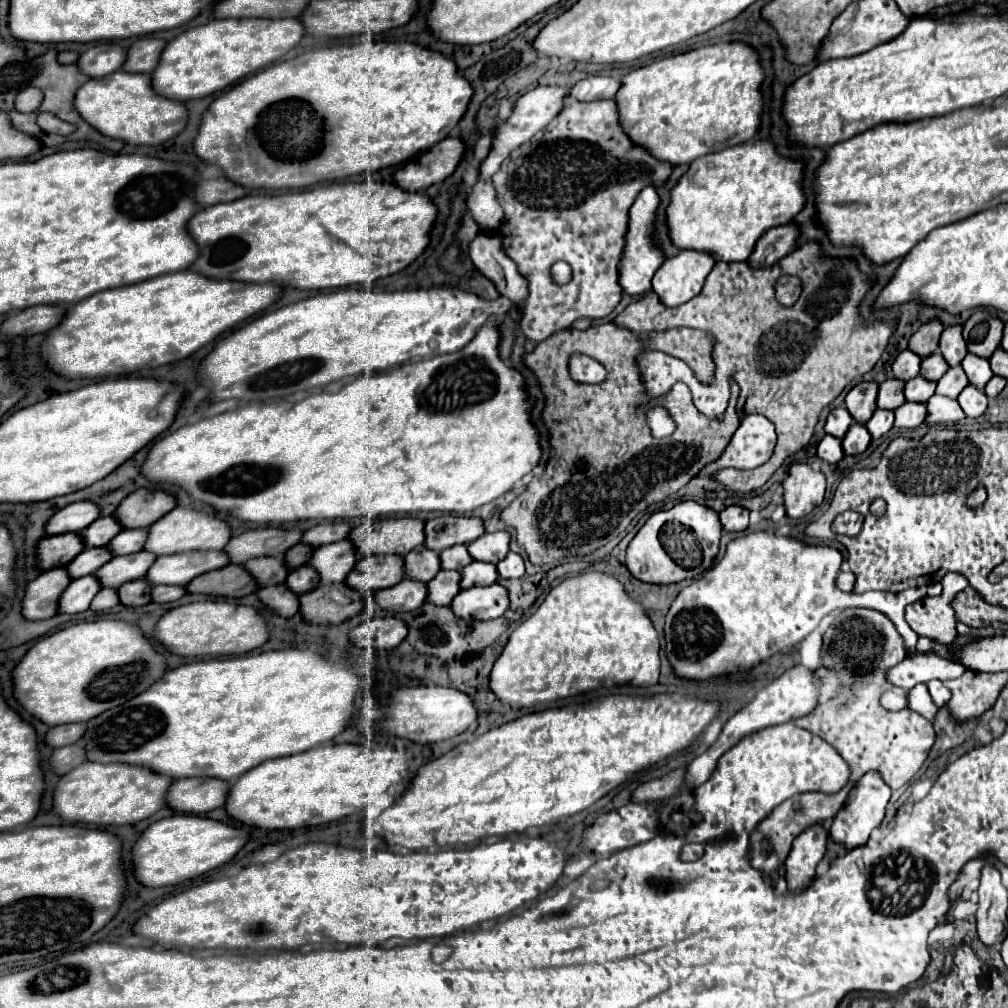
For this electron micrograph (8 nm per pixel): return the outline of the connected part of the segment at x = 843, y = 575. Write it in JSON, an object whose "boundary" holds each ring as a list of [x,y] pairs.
{"boundary":[[[840,571],[840,573],[838,573],[838,579],[836,579],[836,585],[838,585],[838,589],[842,589],[842,591],[852,591],[854,581],[856,581],[856,577],[854,577],[852,571]]]}

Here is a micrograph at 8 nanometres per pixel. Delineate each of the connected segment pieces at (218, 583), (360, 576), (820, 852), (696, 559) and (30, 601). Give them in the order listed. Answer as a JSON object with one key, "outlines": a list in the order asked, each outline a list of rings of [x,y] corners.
{"outlines":[[[[226,565],[222,569],[214,569],[214,571],[194,577],[186,585],[186,591],[200,593],[200,595],[240,599],[240,597],[256,591],[256,581],[252,579],[252,575],[244,567]]],[[[376,555],[376,557],[362,557],[356,561],[354,569],[350,571],[346,583],[348,587],[370,593],[378,589],[392,587],[400,583],[404,577],[402,571],[402,557],[398,555]]],[[[820,825],[810,827],[810,831],[804,831],[794,839],[792,851],[784,863],[788,891],[798,893],[810,887],[816,875],[816,865],[826,853],[826,841],[828,841],[828,833]]],[[[696,501],[676,503],[668,511],[654,513],[630,541],[626,551],[626,567],[638,581],[666,585],[694,579],[712,567],[718,555],[722,525],[718,513]]],[[[50,569],[30,581],[22,599],[22,615],[28,621],[50,619],[56,613],[60,593],[70,585],[66,569]]]]}

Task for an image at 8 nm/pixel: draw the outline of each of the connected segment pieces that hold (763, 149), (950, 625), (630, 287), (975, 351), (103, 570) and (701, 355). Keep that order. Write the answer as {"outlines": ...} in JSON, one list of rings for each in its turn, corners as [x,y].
{"outlines":[[[[752,139],[750,143],[740,143],[734,147],[728,147],[726,151],[718,151],[714,155],[706,155],[702,159],[696,159],[688,171],[678,179],[678,183],[670,189],[670,205],[666,207],[666,225],[668,225],[668,237],[670,241],[678,247],[678,249],[692,249],[692,251],[702,251],[702,253],[710,253],[716,261],[746,261],[750,257],[750,253],[754,251],[756,241],[772,227],[778,225],[786,225],[790,223],[804,207],[804,193],[800,189],[800,181],[802,181],[802,161],[794,161],[794,159],[786,159],[780,157],[776,153],[776,147],[772,145],[772,141],[762,141],[762,139]]],[[[946,573],[942,577],[942,595],[926,597],[906,607],[906,623],[922,637],[938,643],[950,643],[956,639],[956,617],[950,607],[956,593],[968,587],[968,581],[960,573]]],[[[640,191],[640,195],[636,197],[636,201],[630,207],[630,223],[628,223],[628,231],[626,231],[626,251],[622,251],[622,263],[618,263],[618,273],[620,273],[620,287],[624,289],[624,293],[628,295],[640,295],[646,293],[652,285],[652,277],[656,273],[656,269],[662,265],[664,255],[658,247],[654,247],[652,243],[652,231],[654,231],[654,217],[656,217],[656,207],[658,207],[660,199],[656,191]]],[[[978,309],[976,313],[972,313],[972,317],[966,321],[962,331],[968,353],[988,359],[1000,347],[1002,329],[1004,323],[998,317],[994,317],[990,311]]],[[[138,551],[124,557],[114,557],[106,567],[100,567],[100,571],[94,573],[94,577],[102,583],[102,587],[120,587],[122,583],[128,583],[132,579],[142,579],[150,565],[154,563],[156,555],[148,551]]],[[[684,327],[668,329],[662,333],[652,333],[648,339],[648,347],[686,361],[696,371],[699,381],[713,381],[714,363],[710,359],[712,337],[708,333]]]]}

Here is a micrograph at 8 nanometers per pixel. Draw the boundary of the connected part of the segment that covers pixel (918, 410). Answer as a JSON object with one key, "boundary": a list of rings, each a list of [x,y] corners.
{"boundary":[[[904,403],[894,411],[894,415],[896,415],[896,421],[894,421],[896,427],[914,429],[926,419],[926,407],[922,403]]]}

